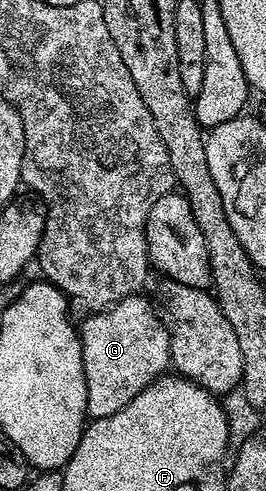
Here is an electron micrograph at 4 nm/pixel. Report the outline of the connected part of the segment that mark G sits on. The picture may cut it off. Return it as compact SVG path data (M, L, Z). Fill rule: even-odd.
M139 292L129 294L105 310L88 313L83 326L78 327L85 368L88 419L104 418L113 416L113 412L121 412L121 408L125 408L125 404L129 404L133 396L145 392L145 388L149 388L168 373L171 366L171 331L157 313L153 302L142 298L143 296Z

